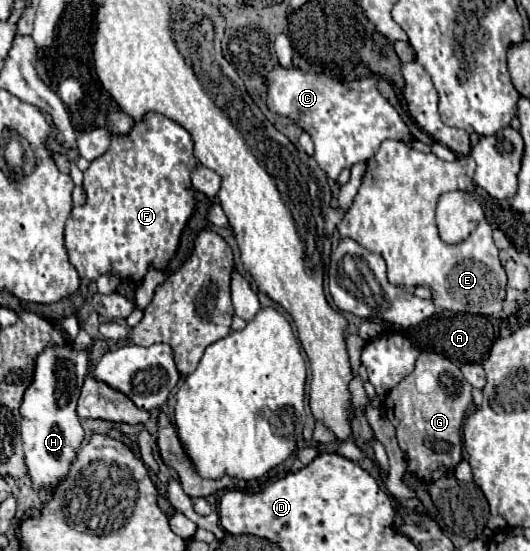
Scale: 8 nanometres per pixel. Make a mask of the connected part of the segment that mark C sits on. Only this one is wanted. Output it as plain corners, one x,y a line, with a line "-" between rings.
280,63
268,73
268,89
266,89
266,105
274,115
288,117
292,123
300,125
314,143
314,159
320,165
320,169
328,175
328,179
336,181
342,169
350,169
356,163
366,163
376,155
378,147
386,139
396,139
404,143
412,143
414,135
410,133
408,125
400,117
400,113
394,109
394,105
388,103
388,99
378,91
376,79
362,77
356,81
344,81
338,73
328,73
318,65
308,65
308,69
300,67
282,67

